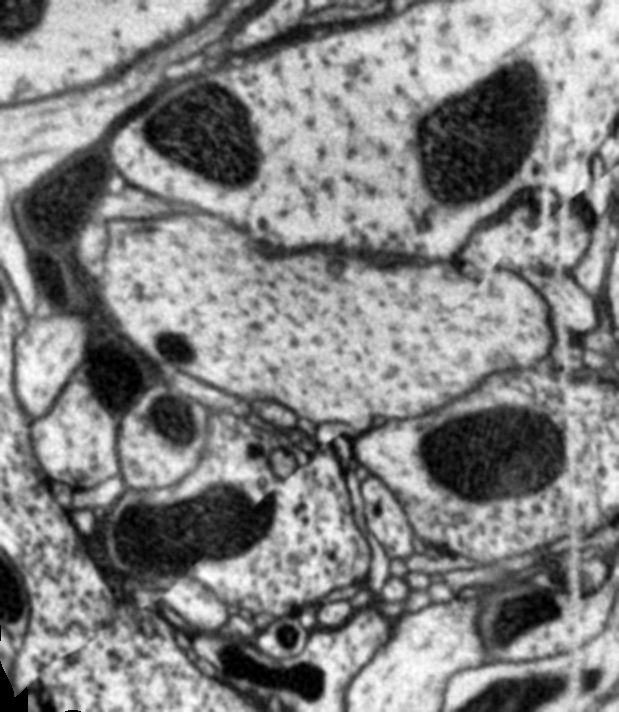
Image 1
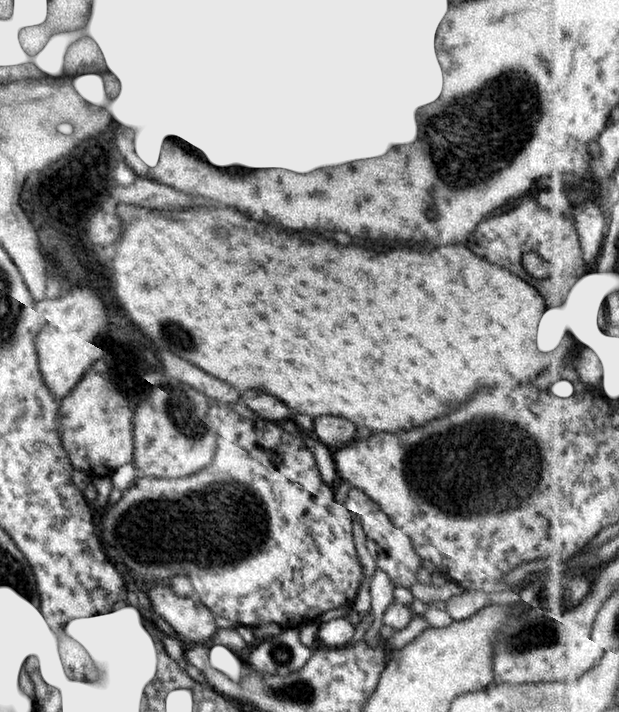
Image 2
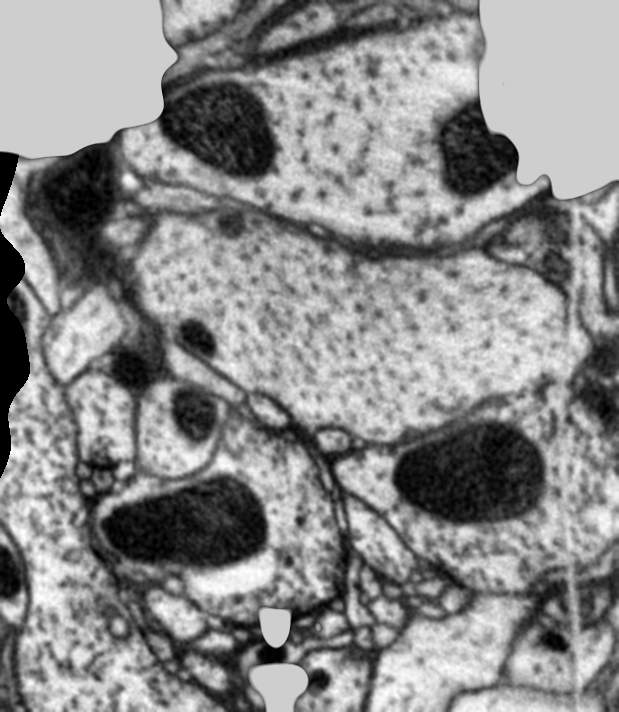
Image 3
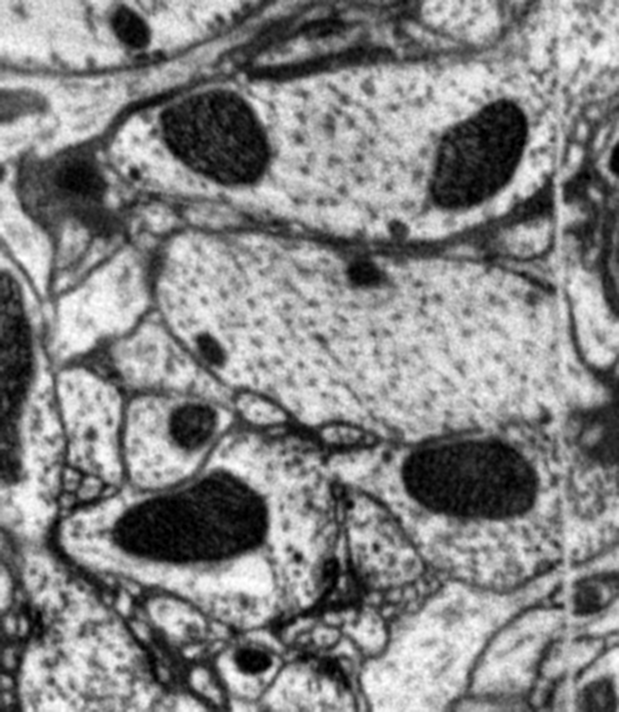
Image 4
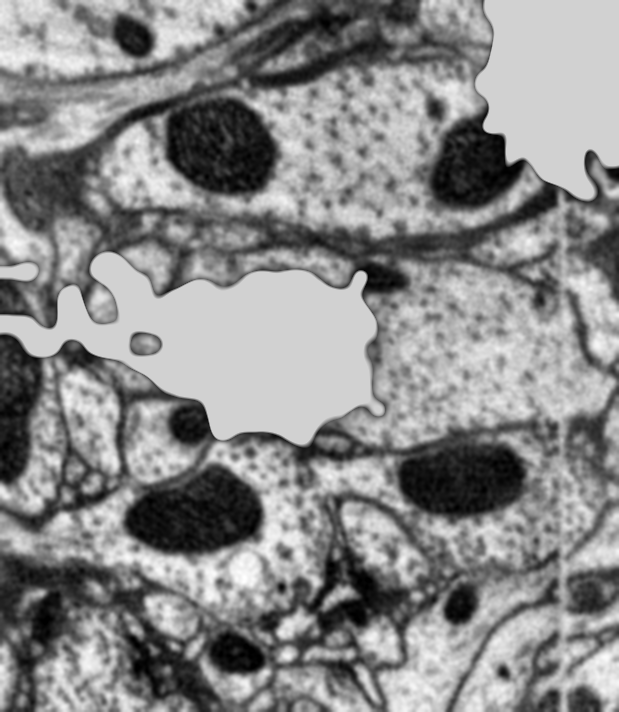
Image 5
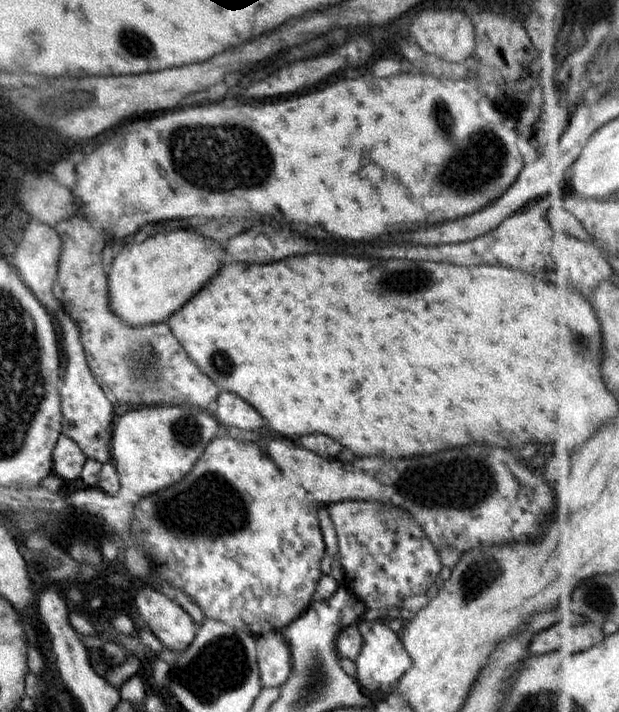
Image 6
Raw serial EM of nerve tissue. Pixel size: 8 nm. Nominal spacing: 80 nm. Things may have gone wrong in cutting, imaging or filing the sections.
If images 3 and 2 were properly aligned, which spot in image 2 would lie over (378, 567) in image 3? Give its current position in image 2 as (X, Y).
(387, 574)

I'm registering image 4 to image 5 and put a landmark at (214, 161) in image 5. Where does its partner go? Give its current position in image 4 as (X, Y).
(210, 154)

